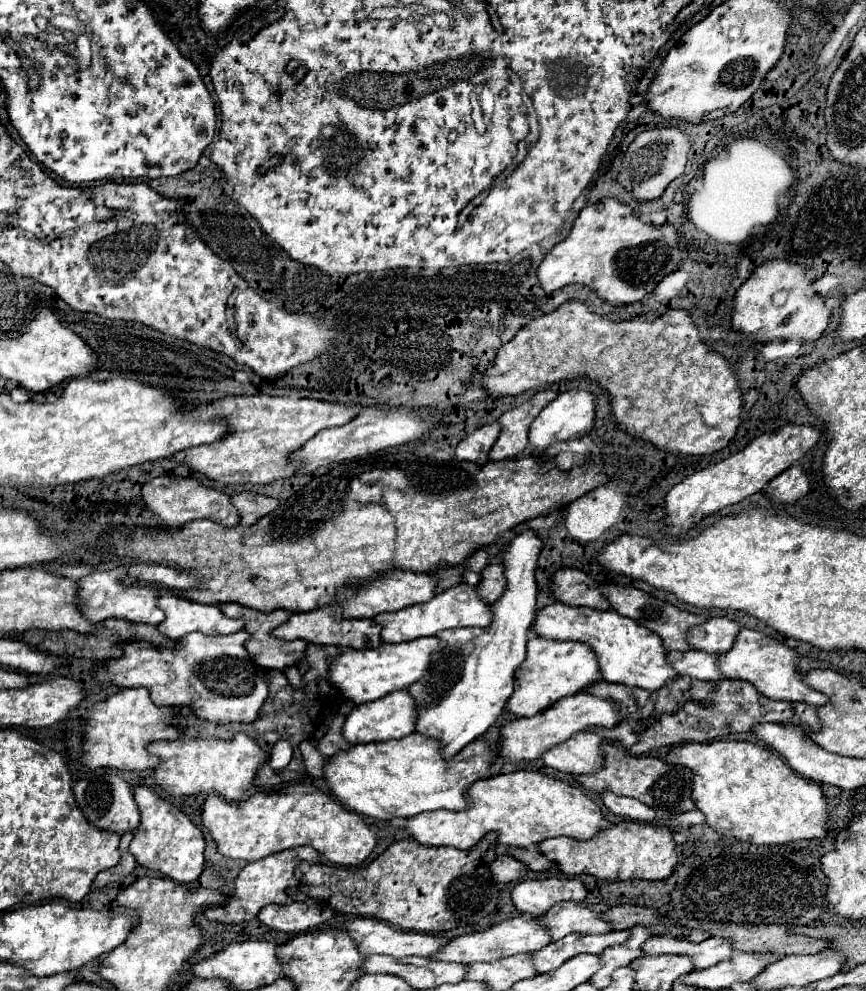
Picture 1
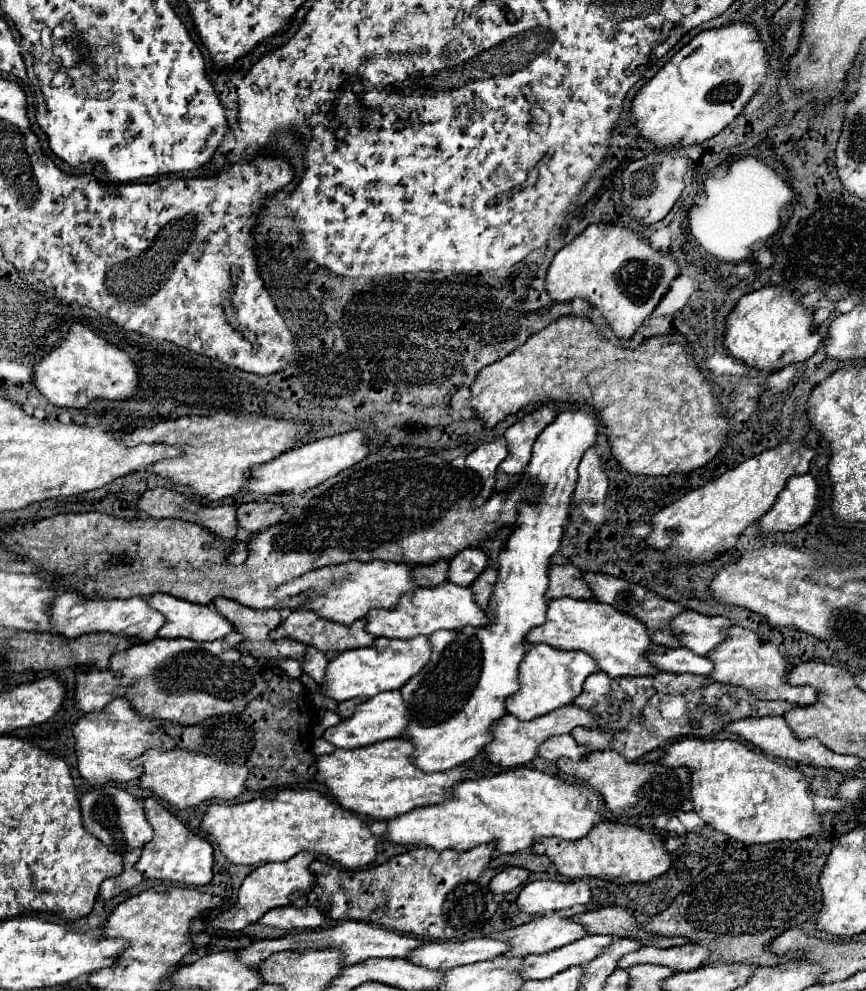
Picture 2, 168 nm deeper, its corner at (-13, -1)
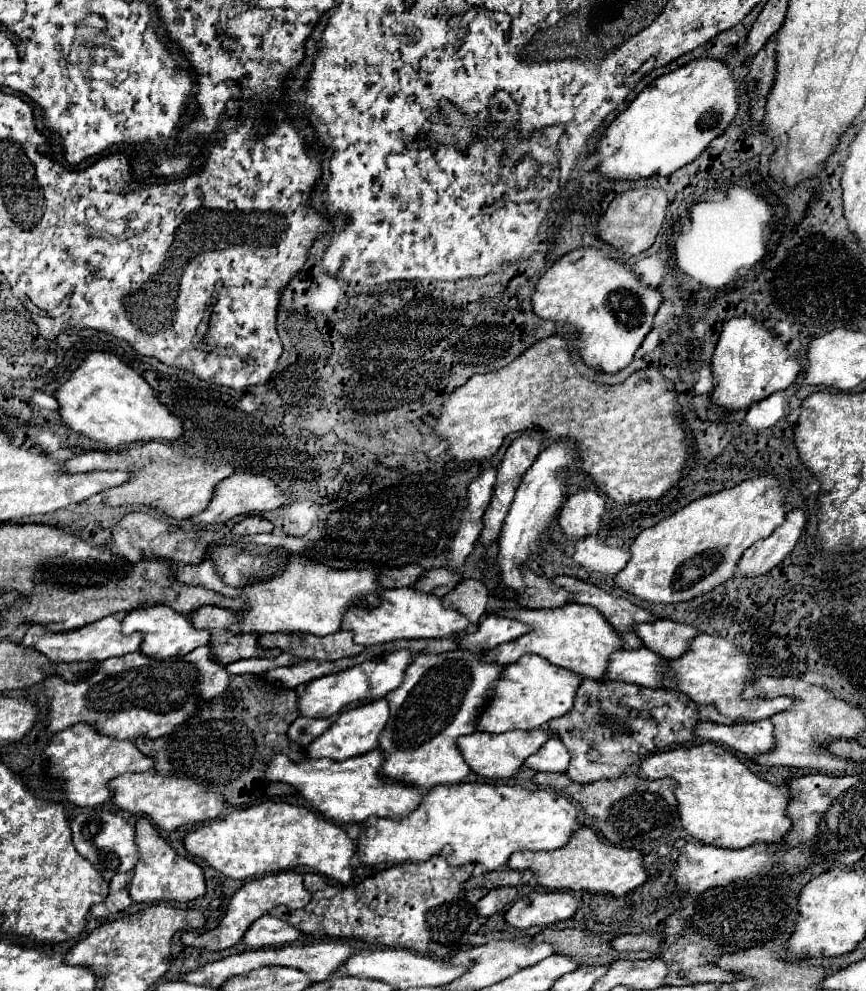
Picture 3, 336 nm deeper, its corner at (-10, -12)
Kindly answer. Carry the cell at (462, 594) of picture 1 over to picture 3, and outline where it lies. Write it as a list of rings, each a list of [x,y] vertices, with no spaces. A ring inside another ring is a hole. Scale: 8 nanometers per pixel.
[[[383,589],[379,609],[347,609],[343,629],[353,631],[353,641],[371,647],[397,639],[439,639],[467,631],[471,623],[453,609],[445,609],[439,597],[423,595],[415,589]]]

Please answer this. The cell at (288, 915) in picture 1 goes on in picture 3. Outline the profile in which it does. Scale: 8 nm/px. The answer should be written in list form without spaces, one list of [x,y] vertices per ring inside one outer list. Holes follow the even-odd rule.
[[[263,915],[247,929],[247,933],[243,935],[243,943],[247,947],[261,949],[261,947],[287,945],[299,937],[301,937],[301,933],[293,925],[289,925],[287,921],[277,919],[273,915]]]

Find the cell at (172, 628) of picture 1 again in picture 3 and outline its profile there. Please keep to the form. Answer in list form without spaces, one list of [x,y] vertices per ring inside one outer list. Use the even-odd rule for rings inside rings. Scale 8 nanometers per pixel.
[[[167,605],[141,607],[141,609],[127,613],[123,617],[123,633],[133,633],[133,631],[143,633],[143,641],[141,641],[139,651],[147,657],[159,657],[159,659],[183,657],[191,649],[197,649],[197,647],[209,643],[209,633],[205,629],[195,629],[185,615],[177,613],[175,609],[171,609]]]

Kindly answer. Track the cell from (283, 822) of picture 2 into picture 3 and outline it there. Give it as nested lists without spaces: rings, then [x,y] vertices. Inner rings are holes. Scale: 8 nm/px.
[[[265,801],[261,805],[237,809],[223,819],[205,823],[183,839],[183,847],[231,879],[253,879],[301,865],[345,885],[351,881],[355,857],[355,841],[349,839],[339,825],[305,807],[281,801]]]

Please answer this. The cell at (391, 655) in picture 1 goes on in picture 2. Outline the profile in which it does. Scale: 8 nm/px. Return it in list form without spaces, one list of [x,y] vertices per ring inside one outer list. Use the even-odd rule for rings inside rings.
[[[416,636],[410,640],[376,638],[374,646],[370,648],[346,650],[330,660],[322,690],[336,702],[344,702],[350,698],[374,698],[386,690],[400,690],[414,674],[422,670],[422,666],[426,666],[428,660],[430,640],[426,636]]]

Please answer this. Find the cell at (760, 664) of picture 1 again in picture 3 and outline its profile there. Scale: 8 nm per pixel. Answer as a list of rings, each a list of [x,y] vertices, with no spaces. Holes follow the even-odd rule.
[[[699,633],[695,641],[691,641],[691,653],[685,653],[683,657],[677,657],[671,661],[671,669],[675,669],[677,677],[671,681],[671,685],[665,685],[667,689],[677,689],[685,693],[691,701],[701,705],[713,705],[719,713],[725,717],[745,719],[745,721],[759,721],[769,719],[771,715],[785,711],[793,705],[791,697],[777,697],[777,699],[741,699],[741,691],[751,683],[751,669],[749,659],[743,655],[735,645],[723,637],[713,637]]]

